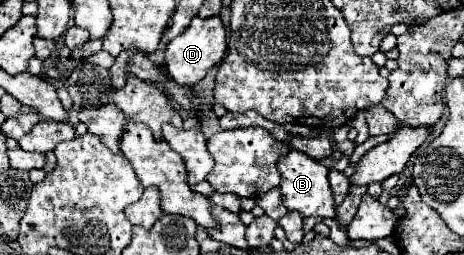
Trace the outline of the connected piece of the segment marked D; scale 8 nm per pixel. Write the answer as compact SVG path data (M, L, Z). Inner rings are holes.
M194 16L186 32L172 38L164 50L164 66L168 76L180 84L180 86L196 86L206 72L220 64L220 60L226 54L226 30L222 26L222 20L218 16L212 18L198 18Z

